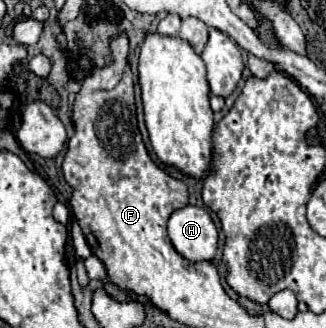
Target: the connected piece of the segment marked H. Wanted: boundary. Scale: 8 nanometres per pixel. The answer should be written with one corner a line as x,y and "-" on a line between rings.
185,206
177,210
167,228
171,244
189,262
213,260
217,254
217,228
207,210
197,206

